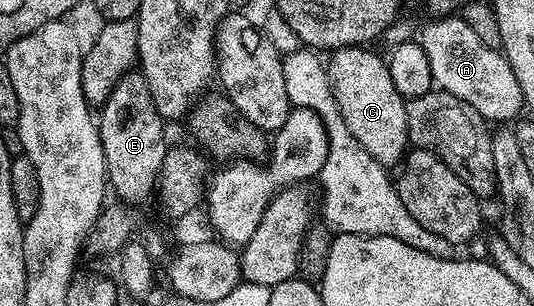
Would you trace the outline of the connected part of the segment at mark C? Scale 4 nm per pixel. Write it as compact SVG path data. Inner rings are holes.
M367 45L338 48L327 63L327 76L337 109L345 125L349 125L349 133L361 141L369 157L391 169L402 164L409 150L407 104L396 85L393 85L388 60L371 50L375 49Z

